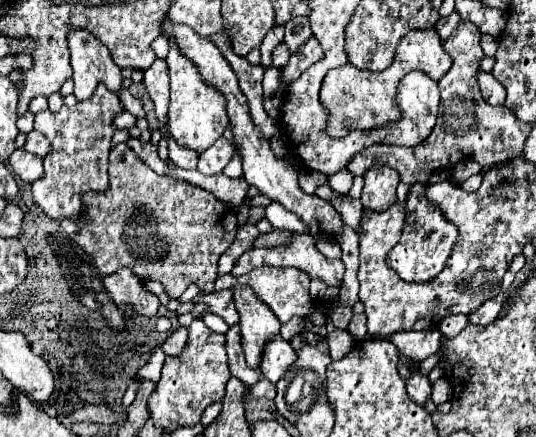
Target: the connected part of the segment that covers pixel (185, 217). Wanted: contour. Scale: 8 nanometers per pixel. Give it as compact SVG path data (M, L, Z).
M126 143L116 145L110 153L108 179L110 187L106 191L82 195L82 213L74 219L62 221L62 235L94 259L102 277L110 275L112 269L130 267L142 281L160 281L170 299L178 299L192 283L196 283L200 291L214 291L214 281L218 279L218 257L232 245L238 233L238 209L222 203L198 185L156 175Z

